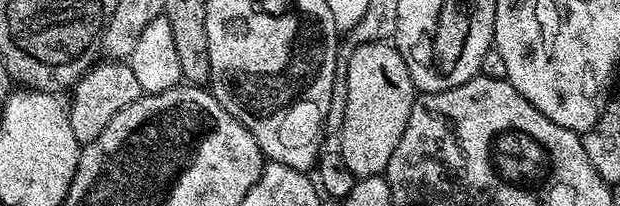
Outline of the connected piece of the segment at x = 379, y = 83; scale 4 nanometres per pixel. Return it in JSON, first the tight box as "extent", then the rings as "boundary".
{"extent":[338,42,417,179],"boundary":[[[391,42],[358,45],[358,49],[350,53],[338,150],[346,169],[356,179],[387,172],[390,157],[394,157],[394,149],[398,149],[398,141],[402,141],[402,133],[406,133],[406,121],[410,121],[410,109],[417,94],[410,69],[406,61],[402,61],[400,50]]]}

